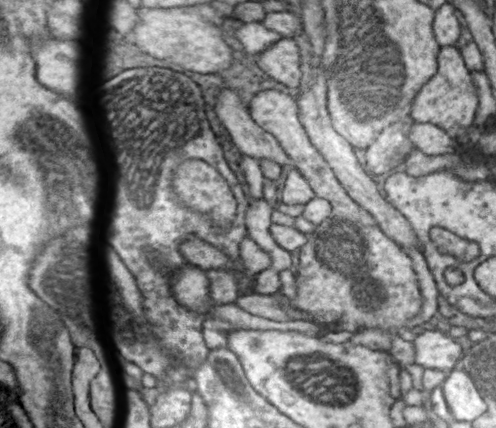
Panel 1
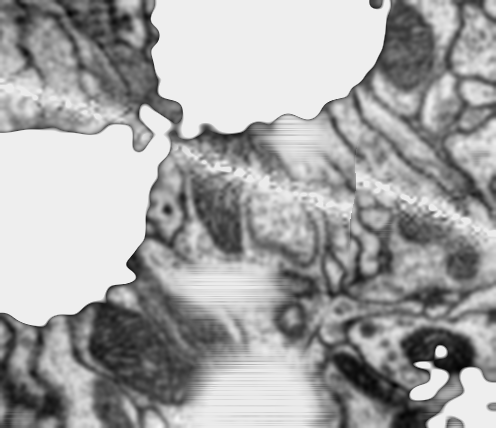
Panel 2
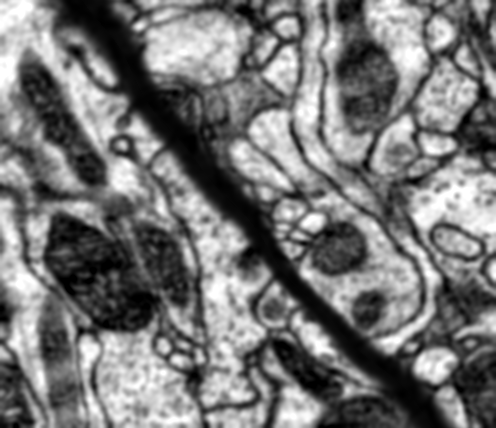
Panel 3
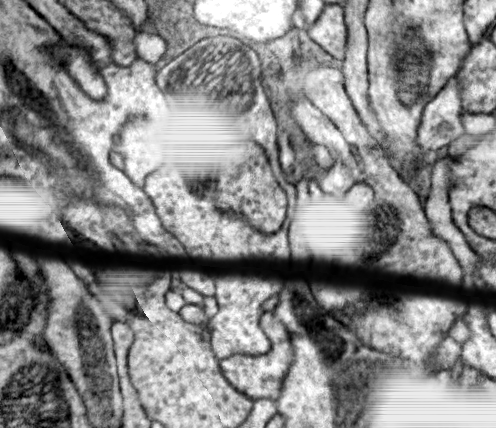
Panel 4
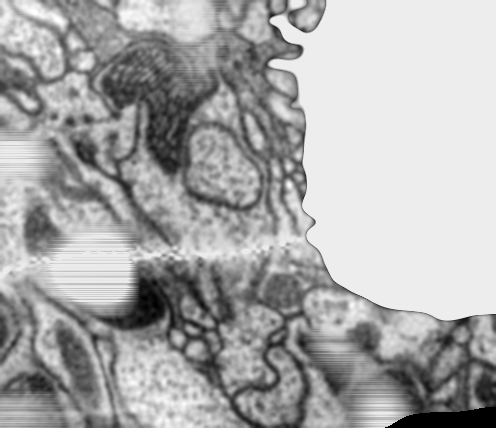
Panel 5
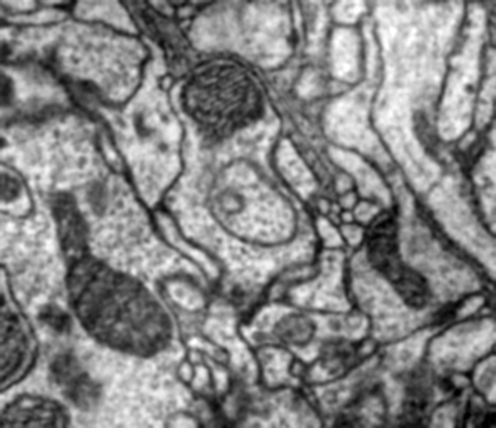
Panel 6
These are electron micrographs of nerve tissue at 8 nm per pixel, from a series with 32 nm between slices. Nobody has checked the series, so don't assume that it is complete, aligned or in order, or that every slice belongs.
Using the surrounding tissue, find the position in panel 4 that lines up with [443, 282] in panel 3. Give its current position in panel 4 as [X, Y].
[479, 265]

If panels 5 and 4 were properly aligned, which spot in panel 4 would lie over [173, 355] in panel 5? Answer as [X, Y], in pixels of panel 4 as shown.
[167, 316]

